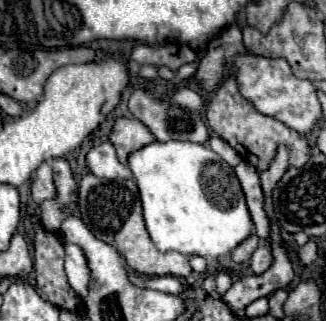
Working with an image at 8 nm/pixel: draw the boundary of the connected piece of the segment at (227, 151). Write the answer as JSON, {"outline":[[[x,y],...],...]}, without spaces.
{"outline":[[[210,136],[210,138],[208,138],[208,144],[210,144],[211,149],[223,160],[226,160],[230,166],[234,167],[240,163],[241,157],[239,154],[221,138]]]}

